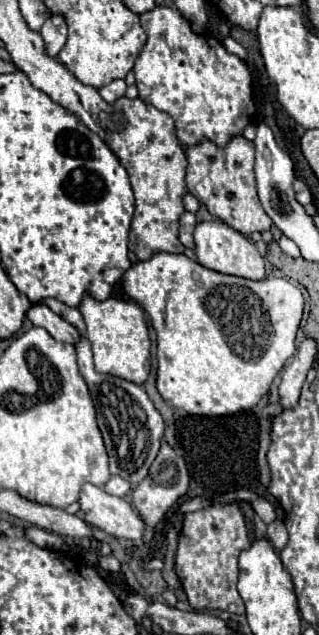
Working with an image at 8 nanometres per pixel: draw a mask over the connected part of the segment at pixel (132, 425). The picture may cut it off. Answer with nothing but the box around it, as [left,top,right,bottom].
[75,335,163,487]

